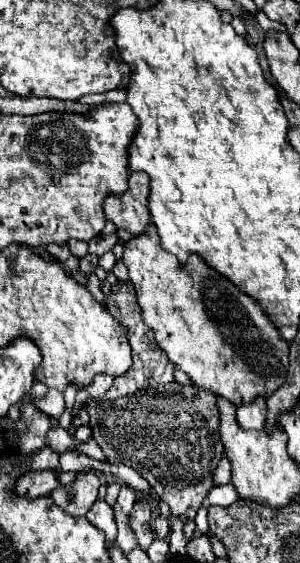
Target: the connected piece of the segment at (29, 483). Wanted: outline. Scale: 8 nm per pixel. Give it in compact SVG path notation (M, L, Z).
M52 469L28 471L16 483L16 491L24 497L42 497L42 495L50 495L60 485L62 483L58 479L58 471L52 471Z

